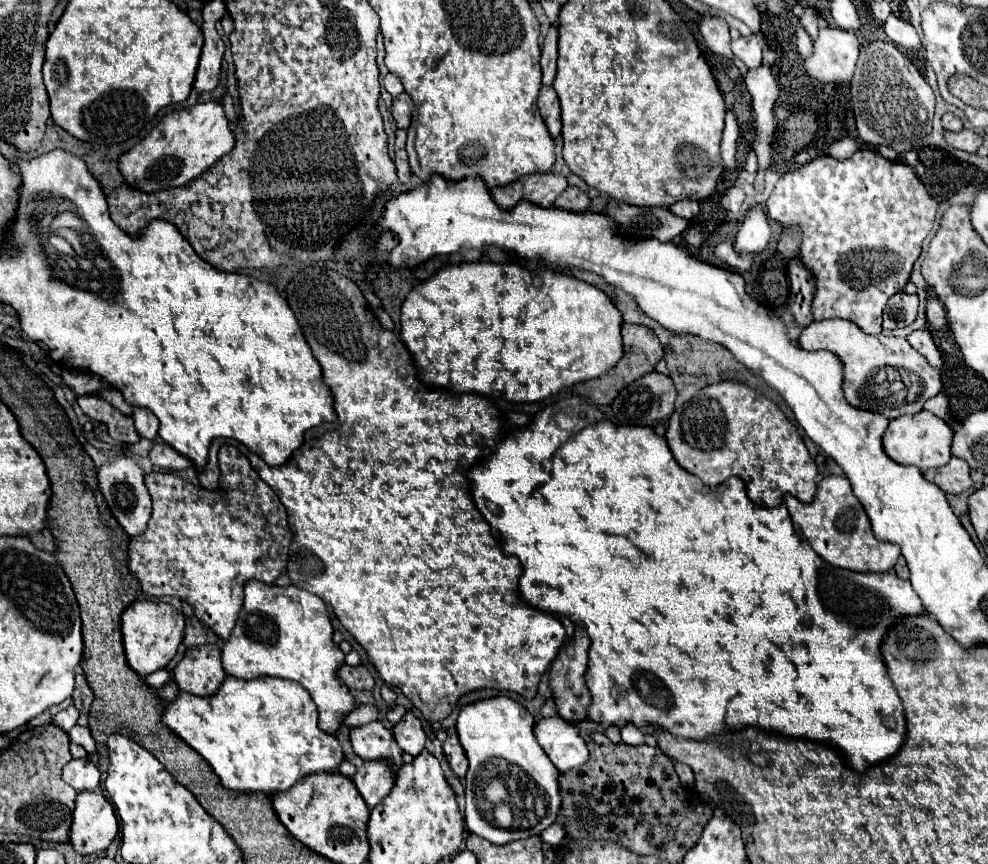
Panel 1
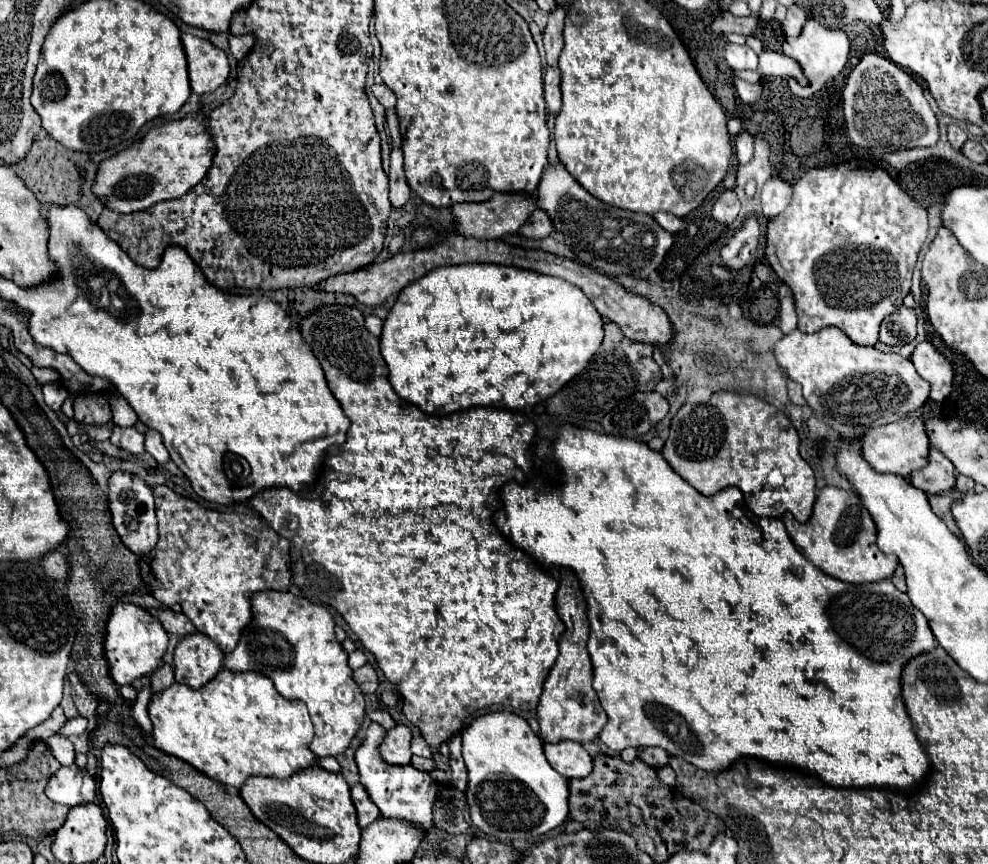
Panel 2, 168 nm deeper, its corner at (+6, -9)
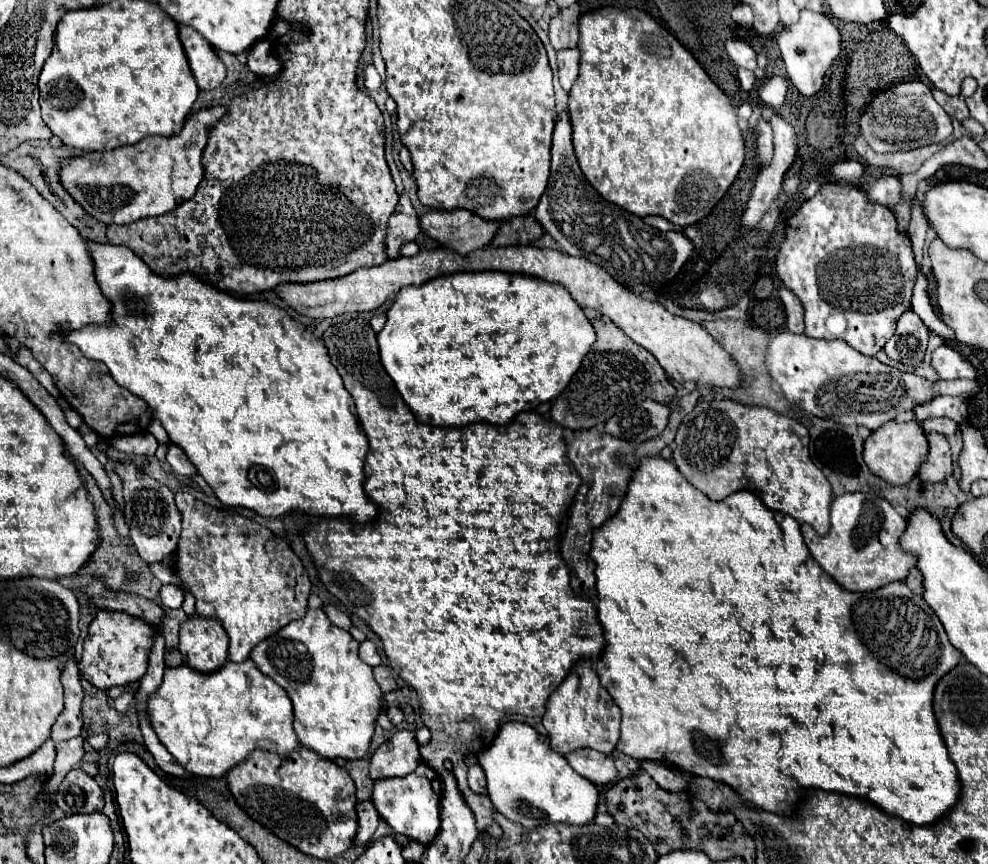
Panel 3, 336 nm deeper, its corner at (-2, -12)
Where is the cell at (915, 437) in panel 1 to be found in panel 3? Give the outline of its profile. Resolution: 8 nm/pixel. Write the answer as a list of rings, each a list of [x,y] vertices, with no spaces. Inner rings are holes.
[[[887,422],[863,442],[863,460],[869,466],[869,470],[875,476],[895,486],[907,484],[917,474],[921,462],[927,458],[927,452],[929,452],[927,436],[917,422],[907,422],[907,424]]]

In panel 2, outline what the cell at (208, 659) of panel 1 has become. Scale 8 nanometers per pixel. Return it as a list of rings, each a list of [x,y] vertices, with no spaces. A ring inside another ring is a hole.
[[[203,633],[187,635],[175,647],[175,681],[189,685],[191,689],[199,689],[207,685],[207,681],[213,679],[217,671],[221,671],[223,657],[225,653],[219,649],[219,645]]]

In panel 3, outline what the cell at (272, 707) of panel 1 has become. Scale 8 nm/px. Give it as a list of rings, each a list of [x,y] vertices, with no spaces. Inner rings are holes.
[[[245,660],[241,664],[227,662],[217,672],[207,674],[197,672],[187,664],[165,668],[159,690],[153,692],[147,700],[147,716],[169,754],[173,754],[185,770],[203,778],[225,778],[233,766],[237,766],[257,748],[287,754],[299,744],[293,732],[293,708],[287,692],[277,686],[269,676],[261,674],[253,660]]]

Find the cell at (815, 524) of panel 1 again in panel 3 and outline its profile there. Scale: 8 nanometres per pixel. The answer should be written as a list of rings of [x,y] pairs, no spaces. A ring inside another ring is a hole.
[[[853,492],[853,494],[841,494],[831,502],[831,530],[825,536],[817,536],[817,532],[803,524],[801,532],[805,538],[807,548],[811,550],[813,558],[819,562],[819,566],[845,590],[851,592],[869,592],[883,588],[889,582],[905,580],[909,570],[917,564],[917,556],[905,552],[899,544],[899,538],[903,536],[907,528],[907,520],[881,496],[877,494],[865,494],[865,492]]]

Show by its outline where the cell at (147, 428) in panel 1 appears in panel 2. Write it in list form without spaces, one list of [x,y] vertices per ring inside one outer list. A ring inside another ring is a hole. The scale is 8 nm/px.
[[[147,429],[145,433],[145,451],[157,459],[159,463],[165,463],[169,459],[169,453],[167,449],[163,447],[163,441],[161,441],[161,435],[155,431],[155,429]]]

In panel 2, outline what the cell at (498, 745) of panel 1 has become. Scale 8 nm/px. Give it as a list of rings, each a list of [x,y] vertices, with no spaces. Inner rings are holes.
[[[509,711],[487,713],[473,719],[471,725],[467,725],[461,731],[461,737],[463,737],[463,759],[469,771],[469,783],[465,791],[469,817],[471,823],[481,833],[495,837],[503,843],[533,841],[539,835],[545,835],[567,821],[567,813],[569,813],[567,779],[547,763],[541,749],[541,739],[531,731],[531,727],[523,717]]]

